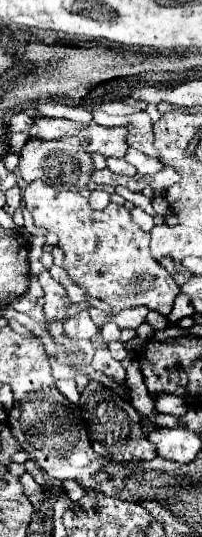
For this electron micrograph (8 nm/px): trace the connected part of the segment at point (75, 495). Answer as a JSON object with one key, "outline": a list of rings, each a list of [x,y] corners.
{"outline":[[[66,481],[64,489],[66,489],[66,495],[70,501],[80,501],[88,493],[88,489],[82,489],[76,481]]]}

